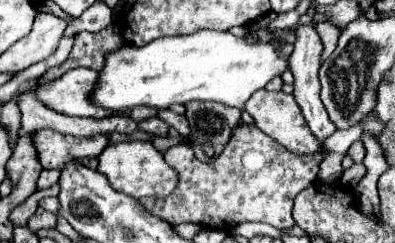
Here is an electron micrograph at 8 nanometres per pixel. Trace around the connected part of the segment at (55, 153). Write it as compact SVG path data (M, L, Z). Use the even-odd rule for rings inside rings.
M47 129L33 133L33 147L43 169L59 169L71 157L97 157L107 147L107 135L67 137Z

